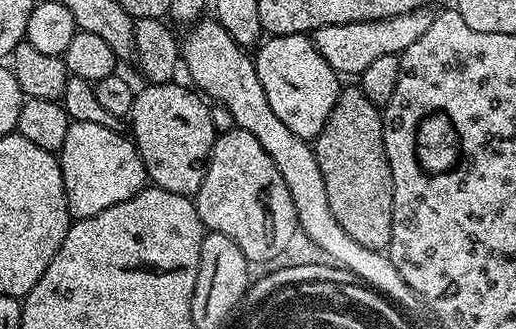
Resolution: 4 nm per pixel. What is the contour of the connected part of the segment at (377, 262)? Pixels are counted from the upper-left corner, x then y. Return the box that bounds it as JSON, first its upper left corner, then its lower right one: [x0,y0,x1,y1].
[181,19,416,306]

